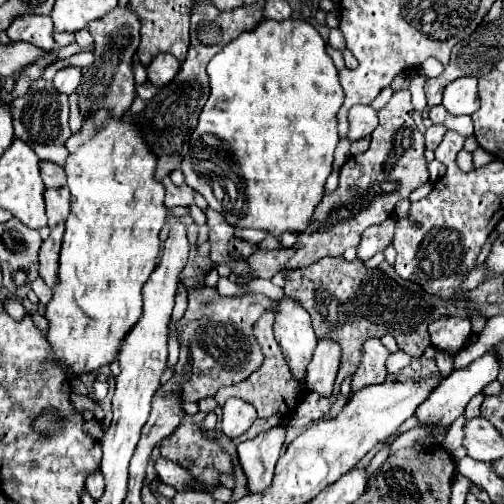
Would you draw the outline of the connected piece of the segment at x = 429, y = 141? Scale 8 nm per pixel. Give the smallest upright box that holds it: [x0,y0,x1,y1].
[424,124,446,150]

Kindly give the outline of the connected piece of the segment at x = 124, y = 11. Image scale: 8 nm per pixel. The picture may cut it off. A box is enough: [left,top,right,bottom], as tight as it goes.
[78,8,140,116]

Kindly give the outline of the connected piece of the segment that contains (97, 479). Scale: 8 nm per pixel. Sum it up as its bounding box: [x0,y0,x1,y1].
[84,472,104,500]

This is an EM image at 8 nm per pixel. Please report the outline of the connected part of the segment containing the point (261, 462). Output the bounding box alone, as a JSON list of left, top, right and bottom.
[238,426,286,494]

